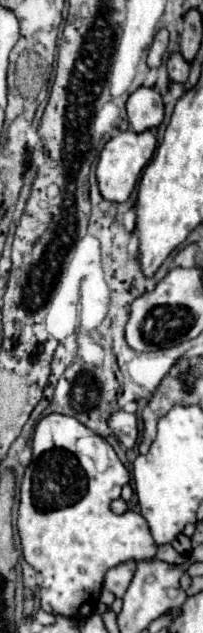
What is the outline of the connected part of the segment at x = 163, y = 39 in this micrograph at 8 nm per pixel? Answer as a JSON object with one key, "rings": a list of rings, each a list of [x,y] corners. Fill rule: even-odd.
{"rings":[[[159,30],[155,34],[155,40],[149,48],[149,58],[147,58],[147,66],[149,68],[159,68],[163,62],[163,54],[167,50],[167,42],[169,42],[169,32],[167,30]]]}

